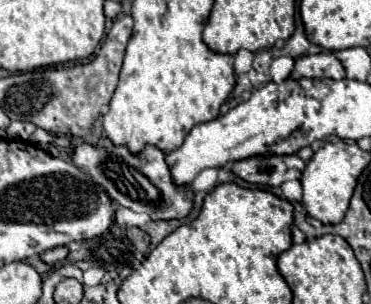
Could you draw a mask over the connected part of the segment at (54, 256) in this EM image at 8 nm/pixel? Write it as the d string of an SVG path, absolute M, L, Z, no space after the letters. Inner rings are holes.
M54 247L54 249L50 249L50 251L46 251L46 253L40 255L40 259L42 259L44 263L52 265L52 267L60 265L66 257L68 257L68 249L66 249L66 247Z

